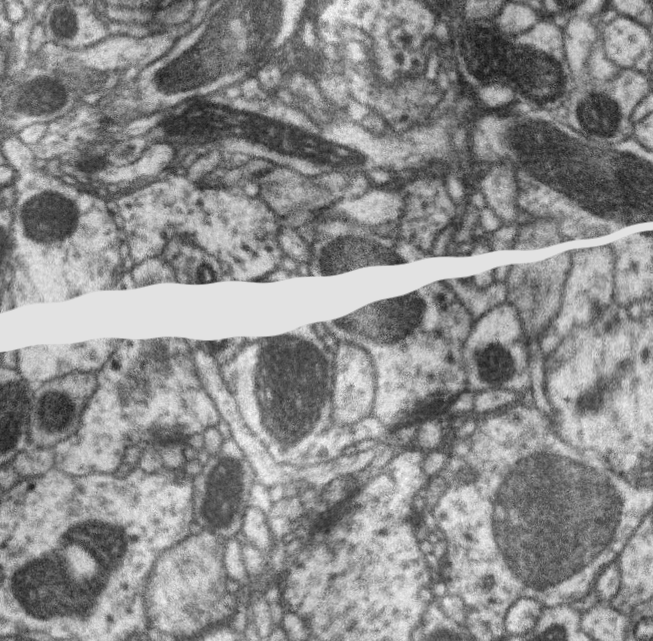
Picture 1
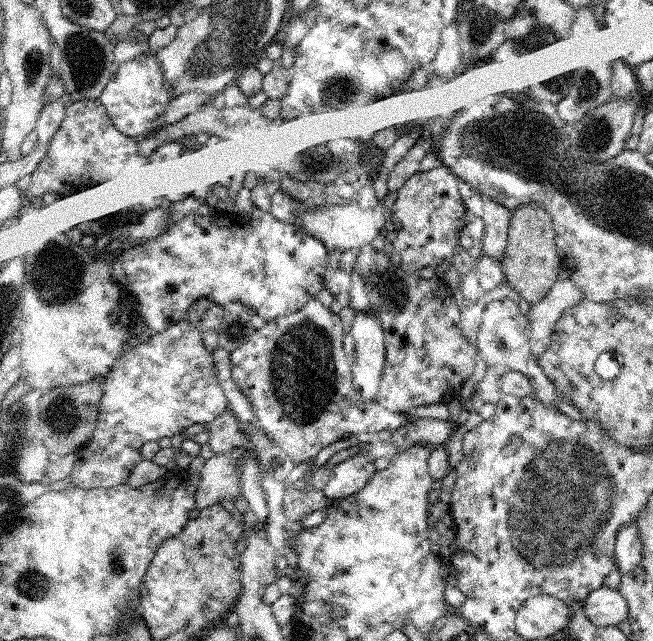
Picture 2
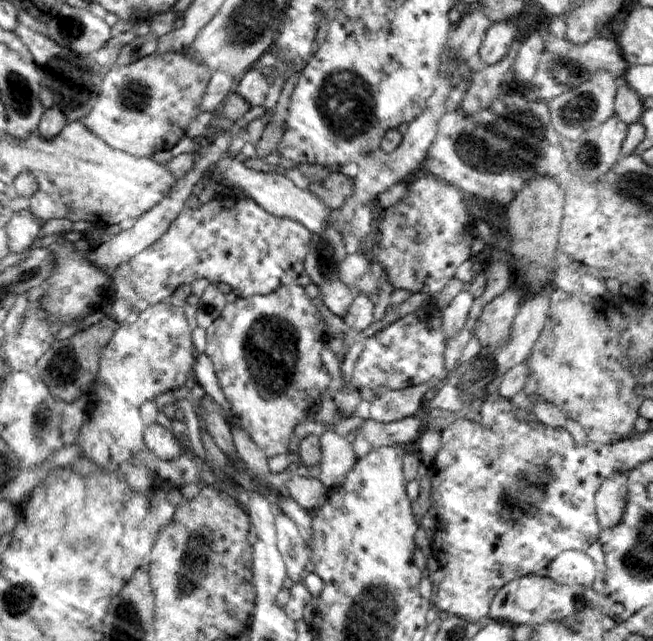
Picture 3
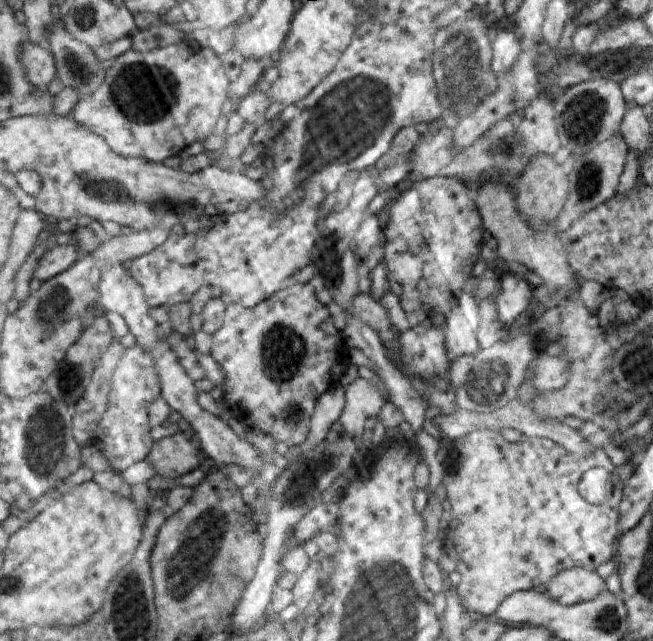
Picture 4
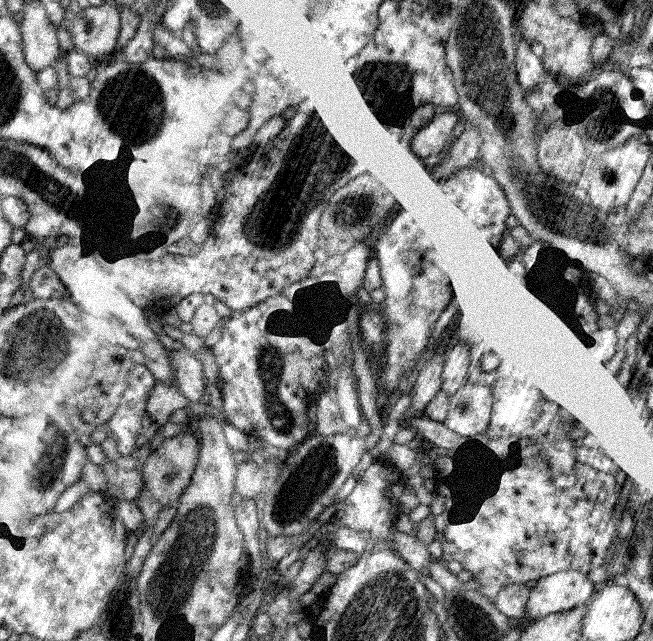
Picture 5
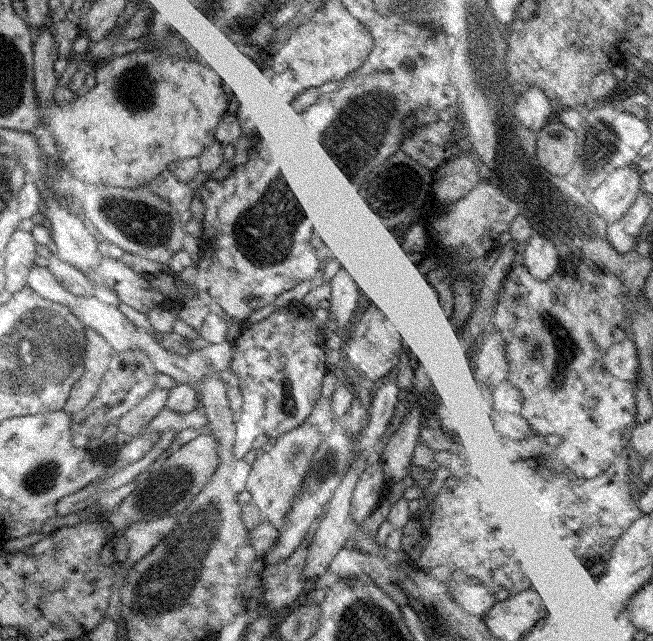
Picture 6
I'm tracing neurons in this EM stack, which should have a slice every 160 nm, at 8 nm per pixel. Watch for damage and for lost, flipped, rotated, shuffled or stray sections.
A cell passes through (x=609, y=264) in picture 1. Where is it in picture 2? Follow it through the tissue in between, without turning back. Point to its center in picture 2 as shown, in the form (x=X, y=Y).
(x=564, y=295)

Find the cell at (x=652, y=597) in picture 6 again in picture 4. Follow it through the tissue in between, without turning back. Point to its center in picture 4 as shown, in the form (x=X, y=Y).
(x=599, y=624)

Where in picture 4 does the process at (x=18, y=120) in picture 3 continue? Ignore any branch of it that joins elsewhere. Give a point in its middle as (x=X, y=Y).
(x=40, y=68)

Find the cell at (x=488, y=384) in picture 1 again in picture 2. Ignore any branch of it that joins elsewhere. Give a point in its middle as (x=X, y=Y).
(x=504, y=336)

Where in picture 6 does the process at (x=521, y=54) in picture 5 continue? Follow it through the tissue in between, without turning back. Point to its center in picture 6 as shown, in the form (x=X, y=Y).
(x=533, y=111)

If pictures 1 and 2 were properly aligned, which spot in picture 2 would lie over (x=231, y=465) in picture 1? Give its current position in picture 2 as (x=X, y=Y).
(x=238, y=445)

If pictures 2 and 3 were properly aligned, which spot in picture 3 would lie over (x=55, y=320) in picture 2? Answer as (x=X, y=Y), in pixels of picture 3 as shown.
(x=61, y=293)

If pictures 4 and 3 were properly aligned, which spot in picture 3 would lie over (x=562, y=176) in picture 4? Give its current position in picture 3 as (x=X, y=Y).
(x=563, y=174)

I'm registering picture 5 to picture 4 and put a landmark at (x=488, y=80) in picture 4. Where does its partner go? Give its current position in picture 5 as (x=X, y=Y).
(x=503, y=64)

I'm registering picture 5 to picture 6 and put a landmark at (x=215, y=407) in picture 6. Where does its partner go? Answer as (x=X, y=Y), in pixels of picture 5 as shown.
(x=205, y=398)

